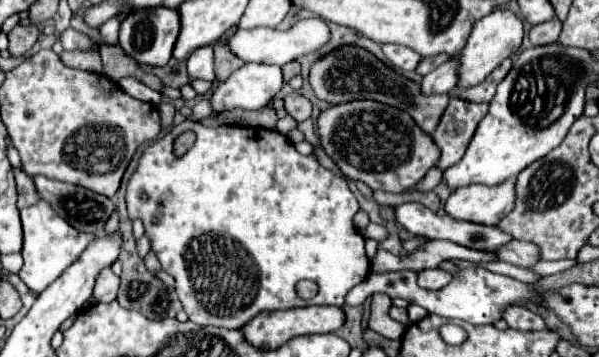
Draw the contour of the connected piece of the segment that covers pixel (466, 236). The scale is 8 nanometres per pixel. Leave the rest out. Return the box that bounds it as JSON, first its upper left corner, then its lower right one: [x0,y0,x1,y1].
[396,202,512,252]

